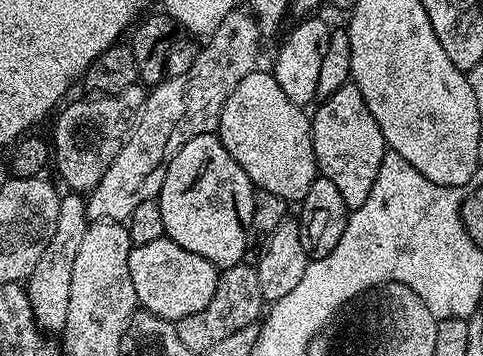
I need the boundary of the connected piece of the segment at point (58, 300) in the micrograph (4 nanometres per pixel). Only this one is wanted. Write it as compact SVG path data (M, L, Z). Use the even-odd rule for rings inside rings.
M68 193L60 200L58 226L54 229L54 237L50 237L50 245L46 245L38 265L34 265L34 273L26 280L28 300L36 318L36 326L41 332L63 332L66 325L66 309L70 309L70 276L74 273L74 256L78 254L78 245L82 245L82 237L86 237L86 229L90 220L88 204L80 193Z

